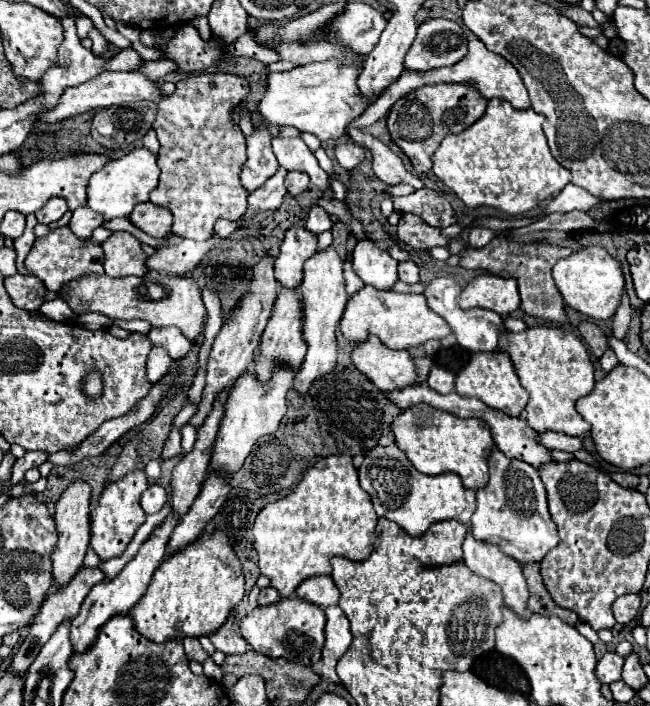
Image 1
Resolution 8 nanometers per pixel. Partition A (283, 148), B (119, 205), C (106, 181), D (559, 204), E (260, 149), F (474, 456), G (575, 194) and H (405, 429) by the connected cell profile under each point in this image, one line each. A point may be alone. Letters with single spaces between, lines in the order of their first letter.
A
B C
D G
E
F H

